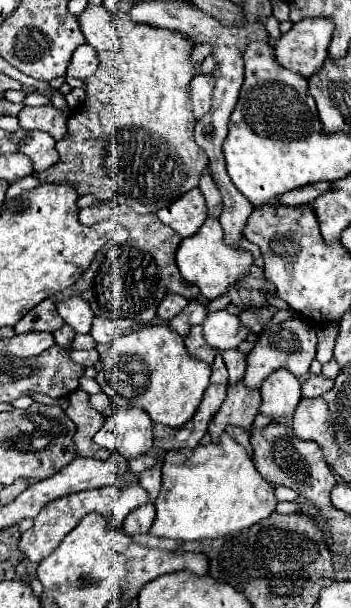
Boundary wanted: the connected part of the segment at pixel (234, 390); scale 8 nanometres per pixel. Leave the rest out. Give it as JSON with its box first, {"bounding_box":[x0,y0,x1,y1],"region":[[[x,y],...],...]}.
{"bounding_box":[208,381,262,445],"region":[[[238,381],[236,385],[228,385],[228,397],[224,399],[220,411],[214,415],[208,429],[212,443],[218,445],[224,429],[228,425],[236,425],[236,421],[240,421],[242,429],[250,429],[254,423],[254,417],[258,415],[260,403],[262,403],[260,393],[246,389],[242,381]]]}

